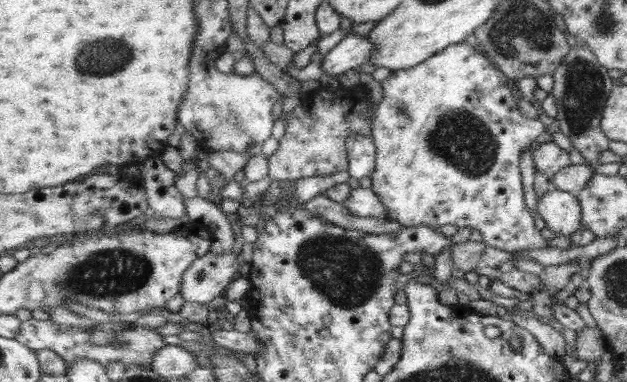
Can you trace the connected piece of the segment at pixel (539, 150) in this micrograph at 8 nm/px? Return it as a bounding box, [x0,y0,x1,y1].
[533,142,572,183]

